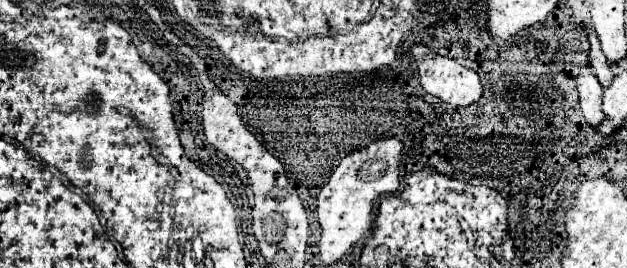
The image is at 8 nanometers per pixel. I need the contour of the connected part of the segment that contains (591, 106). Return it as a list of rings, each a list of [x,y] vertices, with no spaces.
[[[592,71],[578,73],[576,77],[576,89],[580,95],[580,107],[586,119],[604,119],[604,113],[600,111],[602,103],[602,85],[598,83],[596,75]]]

